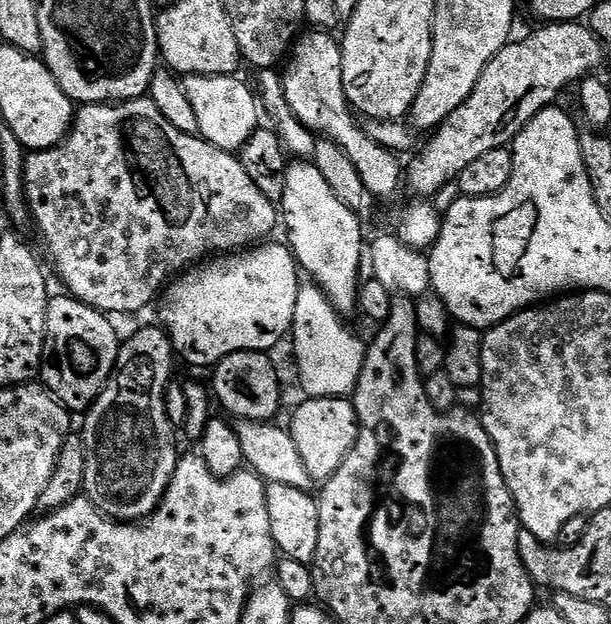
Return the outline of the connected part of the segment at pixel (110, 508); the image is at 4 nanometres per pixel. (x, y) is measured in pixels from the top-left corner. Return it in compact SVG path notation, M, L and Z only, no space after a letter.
M162 327L143 328L122 341L115 369L107 379L103 393L92 402L82 417L83 449L85 450L85 480L83 492L88 500L103 511L103 515L120 522L138 522L158 508L165 490L175 473L180 453L175 452L176 429L171 427L165 410L167 385L172 383L171 337Z

